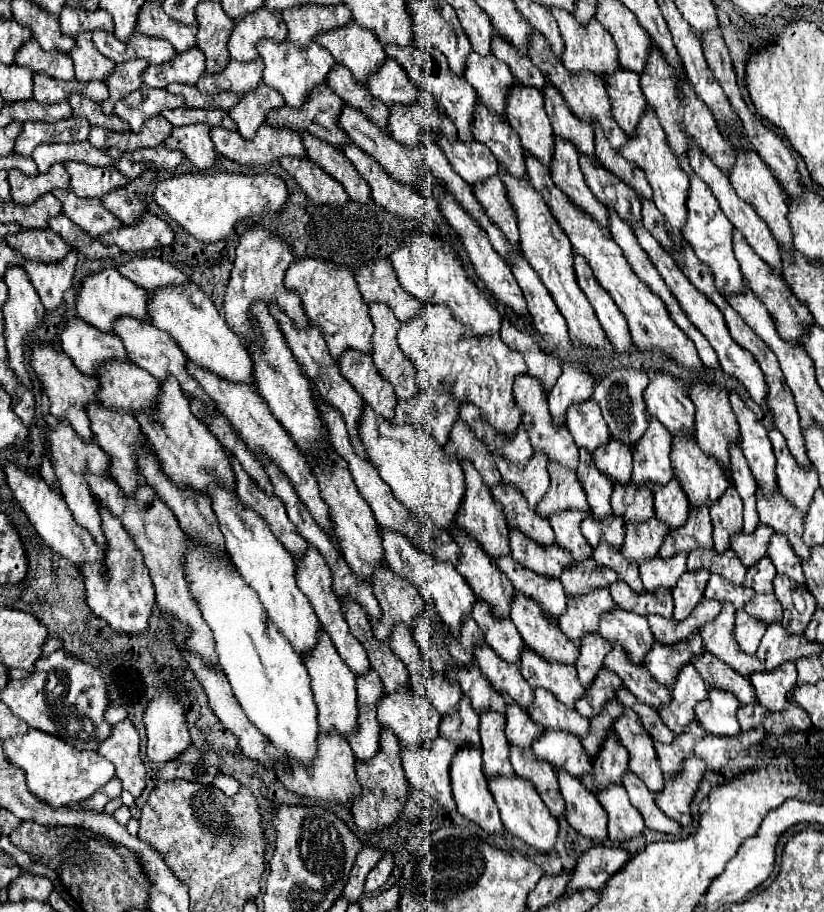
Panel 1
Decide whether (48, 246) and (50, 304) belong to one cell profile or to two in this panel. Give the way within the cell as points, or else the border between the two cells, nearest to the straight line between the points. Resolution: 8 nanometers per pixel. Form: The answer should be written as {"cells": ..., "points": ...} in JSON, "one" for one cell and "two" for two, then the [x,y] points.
{"cells":"two","points":[[27,260],[34,260],[40,263],[60,263],[61,260],[64,260],[73,251],[73,249]]}

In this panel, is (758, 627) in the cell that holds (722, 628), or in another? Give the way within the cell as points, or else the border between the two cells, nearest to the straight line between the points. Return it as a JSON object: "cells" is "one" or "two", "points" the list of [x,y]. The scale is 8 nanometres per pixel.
{"cells":"two","points":[[735,610],[735,621],[732,635],[734,636],[736,643],[740,646],[740,649],[744,651],[744,653],[747,653],[748,655],[756,654]]}

